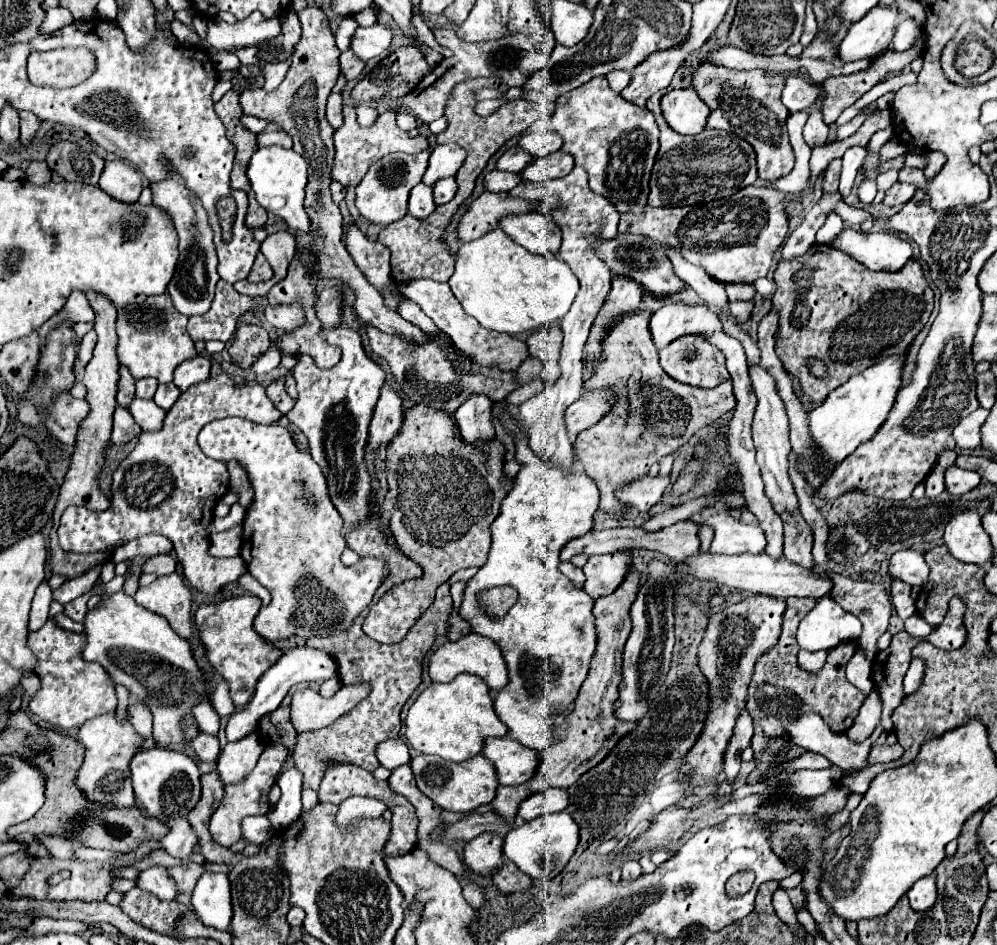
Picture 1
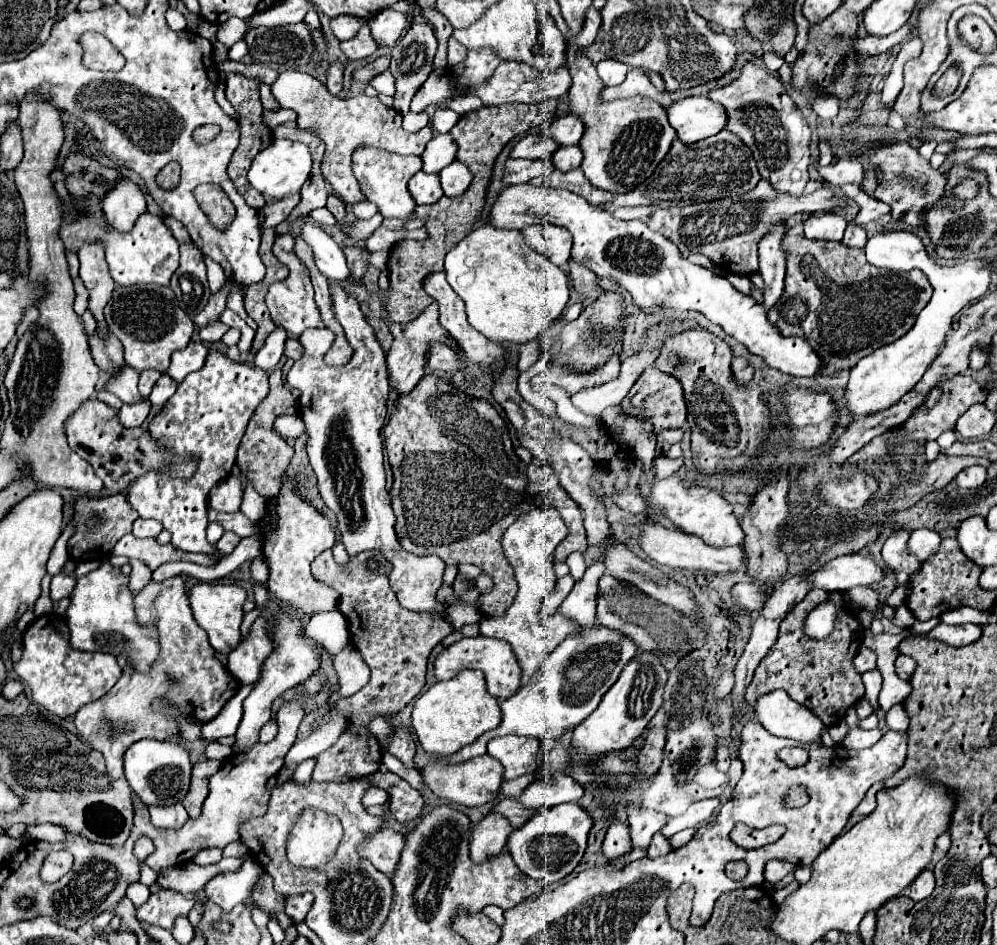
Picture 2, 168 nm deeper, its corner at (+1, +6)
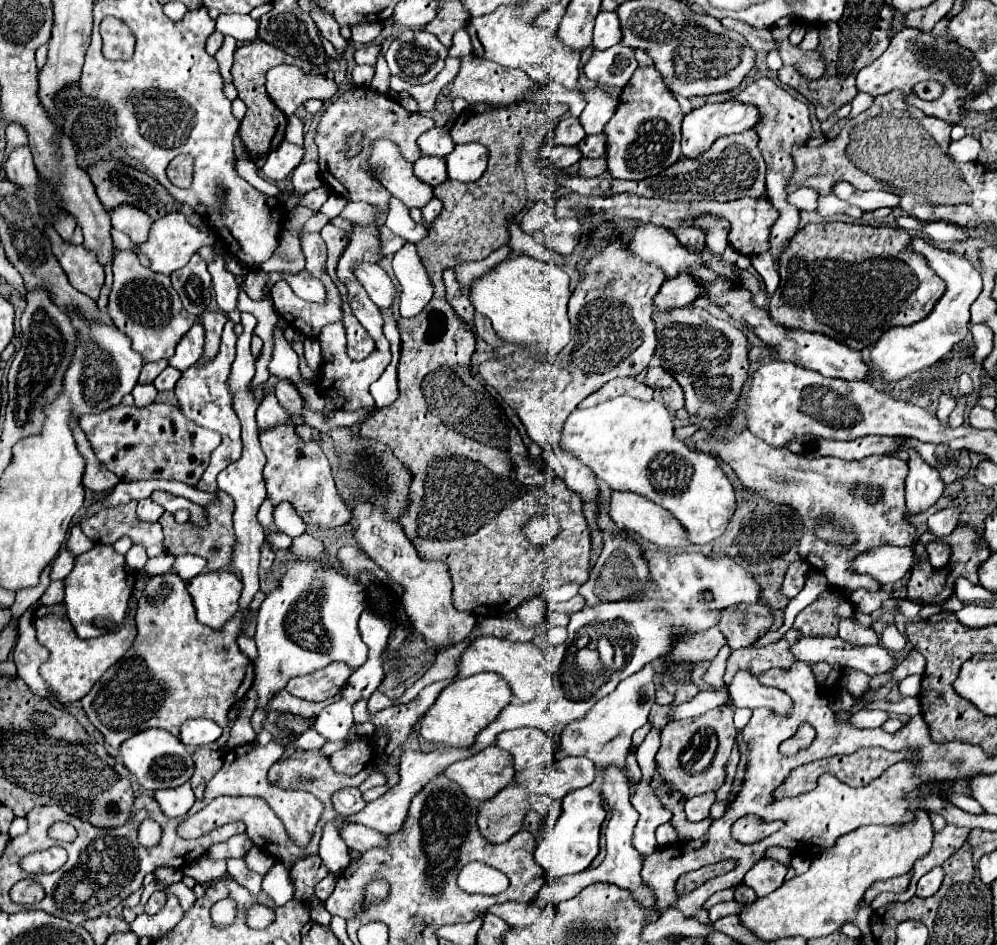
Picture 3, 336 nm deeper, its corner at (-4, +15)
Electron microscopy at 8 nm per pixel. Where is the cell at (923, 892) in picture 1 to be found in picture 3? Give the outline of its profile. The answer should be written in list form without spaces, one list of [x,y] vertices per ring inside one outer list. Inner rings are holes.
[[[932,869],[928,871],[920,881],[918,881],[918,889],[916,889],[916,895],[918,897],[930,897],[938,891],[940,883],[942,883],[942,877],[944,877],[944,869]]]

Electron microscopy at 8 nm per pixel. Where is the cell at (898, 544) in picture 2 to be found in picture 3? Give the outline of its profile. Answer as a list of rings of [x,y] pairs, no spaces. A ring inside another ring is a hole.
[[[910,451],[910,473],[906,477],[906,507],[908,507],[908,517],[916,517],[924,511],[928,511],[938,497],[942,495],[944,483],[936,469],[926,465],[920,455]]]

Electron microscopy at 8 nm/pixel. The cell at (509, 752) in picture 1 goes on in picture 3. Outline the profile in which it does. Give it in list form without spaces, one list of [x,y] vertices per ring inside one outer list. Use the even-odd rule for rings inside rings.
[[[540,729],[504,731],[496,737],[496,745],[512,755],[516,771],[550,763],[556,751],[552,737]]]

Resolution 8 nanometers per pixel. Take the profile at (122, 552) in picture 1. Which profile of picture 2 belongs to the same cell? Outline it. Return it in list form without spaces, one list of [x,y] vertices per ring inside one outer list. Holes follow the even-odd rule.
[[[137,518],[137,522],[133,522],[133,536],[137,536],[137,538],[157,538],[161,530],[163,530],[163,526],[157,520]]]

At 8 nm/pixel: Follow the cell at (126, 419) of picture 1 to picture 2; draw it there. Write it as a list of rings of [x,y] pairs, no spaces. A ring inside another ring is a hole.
[[[141,400],[135,404],[123,404],[123,408],[119,410],[119,418],[123,420],[123,426],[133,428],[133,426],[141,426],[151,410],[151,402],[149,400]]]

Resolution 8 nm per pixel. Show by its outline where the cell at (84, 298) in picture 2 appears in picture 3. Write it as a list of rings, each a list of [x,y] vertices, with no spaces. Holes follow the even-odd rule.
[[[46,227],[46,233],[52,241],[52,251],[60,261],[64,273],[68,275],[74,289],[86,293],[92,299],[98,299],[100,287],[104,285],[104,269],[96,261],[92,253],[88,253],[82,245],[72,245],[62,241],[52,227]]]

